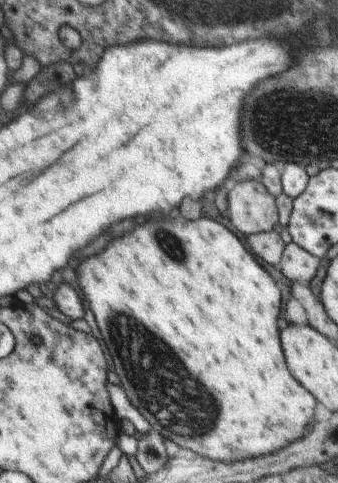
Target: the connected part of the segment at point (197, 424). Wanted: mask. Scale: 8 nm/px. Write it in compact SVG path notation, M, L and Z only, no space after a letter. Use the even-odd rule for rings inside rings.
M204 216L197 221L189 221L185 217L149 219L141 225L135 225L135 235L125 233L121 237L115 237L99 255L81 259L77 267L81 293L87 299L89 309L97 319L97 327L101 331L105 347L109 350L111 361L115 359L115 373L133 407L138 409L139 413L152 425L152 429L158 431L163 438L171 439L179 447L191 449L197 455L216 462L243 463L249 458L273 453L293 443L303 435L304 429L308 428L313 421L318 404L309 390L303 389L289 375L289 369L285 365L285 357L281 351L279 327L277 327L277 317L281 311L280 286L275 283L273 277L269 277L269 273L265 273L265 269L257 261L245 249L235 233L225 225Z

